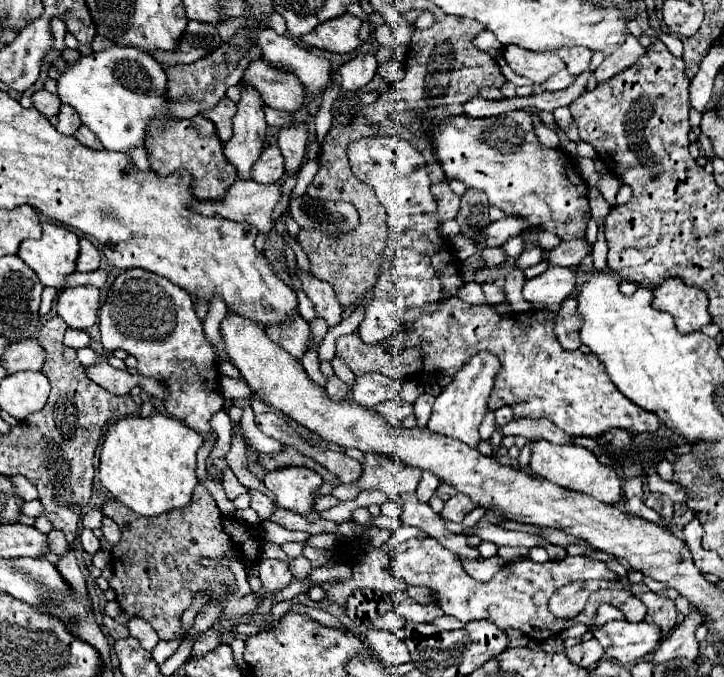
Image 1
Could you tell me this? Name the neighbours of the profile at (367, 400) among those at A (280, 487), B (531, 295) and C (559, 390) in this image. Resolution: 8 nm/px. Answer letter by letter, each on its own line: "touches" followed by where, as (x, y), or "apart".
A: apart
B: apart
C: touches (381, 373)

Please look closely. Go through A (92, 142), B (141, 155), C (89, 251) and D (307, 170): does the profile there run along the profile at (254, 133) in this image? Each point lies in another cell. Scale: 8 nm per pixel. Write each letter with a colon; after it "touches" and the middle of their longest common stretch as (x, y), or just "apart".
A: apart
B: apart
C: apart
D: apart

